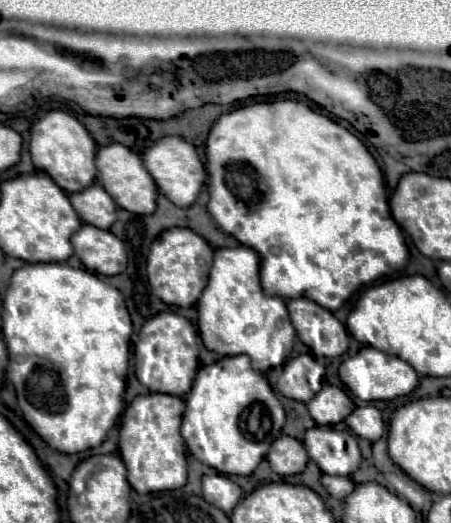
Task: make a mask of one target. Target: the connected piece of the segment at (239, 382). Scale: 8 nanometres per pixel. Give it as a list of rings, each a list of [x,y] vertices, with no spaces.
[[[246,354],[226,356],[202,366],[185,398],[182,438],[188,452],[222,474],[250,476],[266,456],[270,444],[282,434],[284,408],[266,376],[254,372]]]

